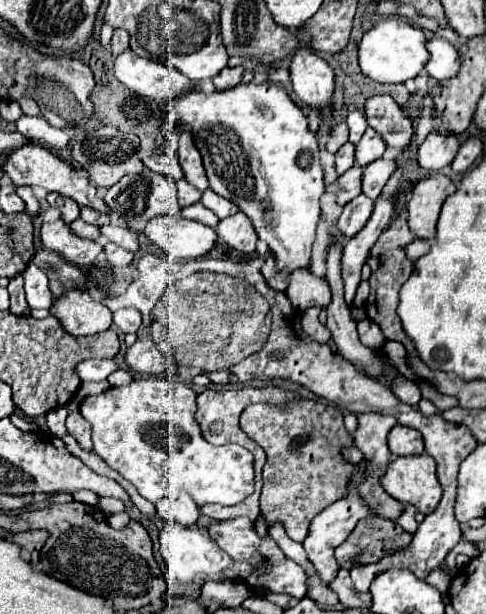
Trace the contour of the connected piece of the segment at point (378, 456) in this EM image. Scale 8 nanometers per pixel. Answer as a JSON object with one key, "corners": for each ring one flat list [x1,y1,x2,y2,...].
{"corners":[[359,414,357,416,359,426,353,434,355,446,365,454,369,460,367,464,361,464,361,474,355,474,353,480,363,480,365,472,371,472,375,468,385,468,389,464,389,448,387,448,387,434,397,424,395,416,385,414]]}

